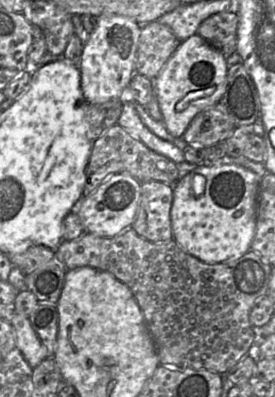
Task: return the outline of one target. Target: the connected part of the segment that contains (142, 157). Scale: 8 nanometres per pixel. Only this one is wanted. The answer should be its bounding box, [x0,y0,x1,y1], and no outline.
[83,124,180,197]

